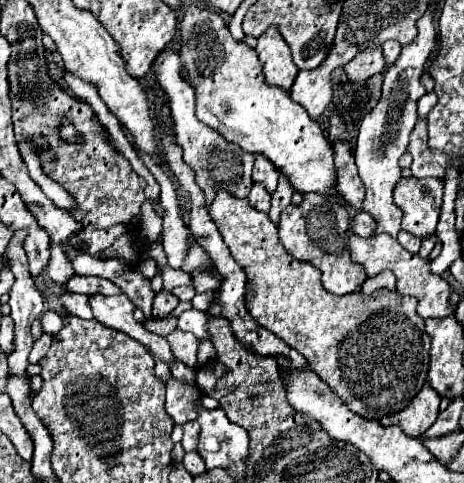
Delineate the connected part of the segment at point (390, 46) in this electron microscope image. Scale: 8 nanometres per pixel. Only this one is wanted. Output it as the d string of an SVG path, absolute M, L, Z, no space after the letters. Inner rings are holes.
M389 40L389 42L385 42L381 48L383 48L383 56L385 56L385 62L387 62L387 66L393 66L393 64L395 64L395 60L399 58L401 44L399 44L399 42L393 42L393 40Z

